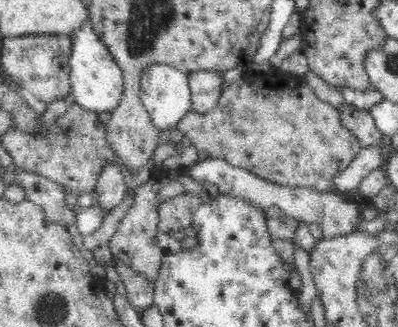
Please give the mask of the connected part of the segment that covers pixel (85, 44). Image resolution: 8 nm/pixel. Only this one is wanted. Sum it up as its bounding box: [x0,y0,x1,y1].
[69,21,124,112]

